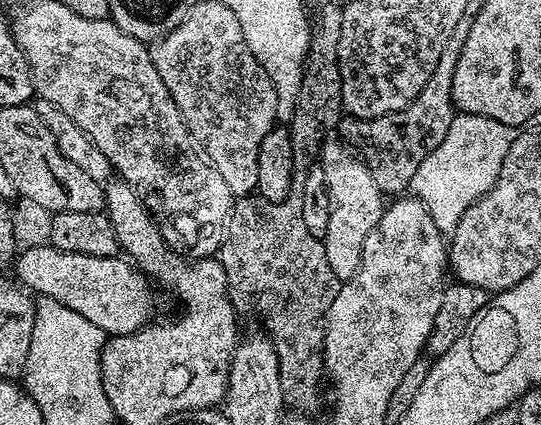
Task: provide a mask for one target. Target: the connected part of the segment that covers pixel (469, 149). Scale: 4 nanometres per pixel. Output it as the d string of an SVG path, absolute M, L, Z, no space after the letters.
M461 113L454 116L443 143L439 143L439 147L435 147L435 151L431 151L423 163L419 163L419 171L415 171L413 176L411 193L425 203L431 219L435 219L435 227L439 227L442 233L452 234L467 207L491 191L501 175L503 159L507 159L514 136L510 126L495 119Z

